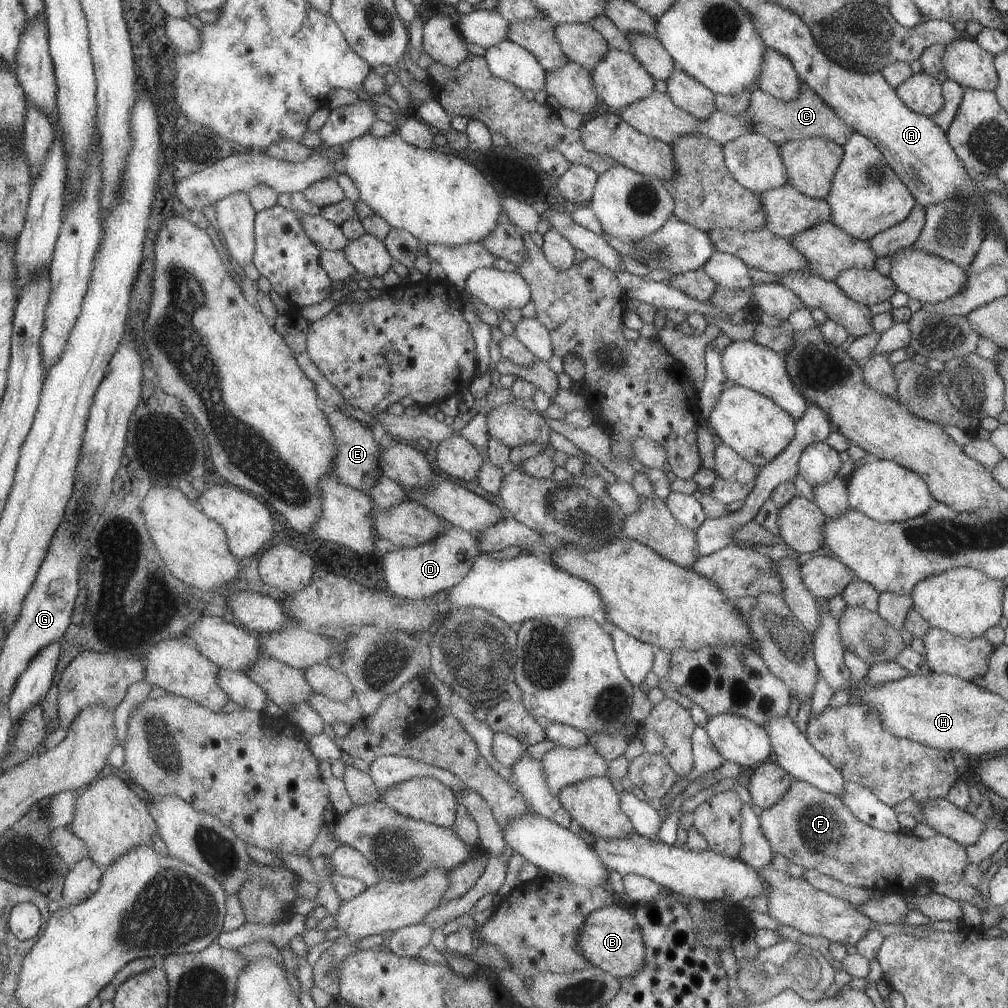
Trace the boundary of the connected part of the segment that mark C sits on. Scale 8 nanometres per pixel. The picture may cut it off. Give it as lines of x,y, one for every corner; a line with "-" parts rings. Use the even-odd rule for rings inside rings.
799,83
797,96
785,102
773,98
758,86
753,86
746,109
737,117
750,117
751,132
764,136
777,147
786,140
801,140
805,137
819,137
842,146
852,132
819,96
803,83

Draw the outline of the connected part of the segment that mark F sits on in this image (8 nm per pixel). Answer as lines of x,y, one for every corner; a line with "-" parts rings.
793,781
775,804
758,810
757,815
761,832
768,840
773,853
779,853
803,870
823,873
852,887
897,893
902,896
903,893
916,890
919,884
925,882
951,882
953,885
961,883
964,868
968,863
964,847
946,836
935,834
931,838
922,839
912,834
908,835
903,830
886,833
867,826
851,814
838,796
820,791
805,781

